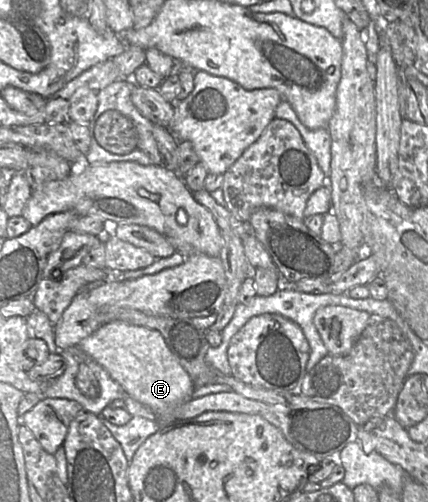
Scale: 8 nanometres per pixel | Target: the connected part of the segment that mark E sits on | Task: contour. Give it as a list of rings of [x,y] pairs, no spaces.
[[[115,320],[83,338],[78,346],[108,371],[128,397],[147,406],[160,424],[175,421],[175,410],[192,398],[195,386],[190,376],[155,329]]]

